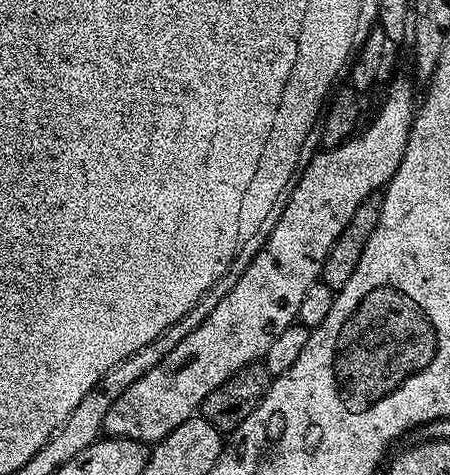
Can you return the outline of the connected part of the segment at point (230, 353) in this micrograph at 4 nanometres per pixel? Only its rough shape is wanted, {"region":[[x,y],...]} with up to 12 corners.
{"region":[[409,77],[315,153],[232,290],[116,396],[112,438],[158,442],[295,325],[352,220],[390,181]]}

